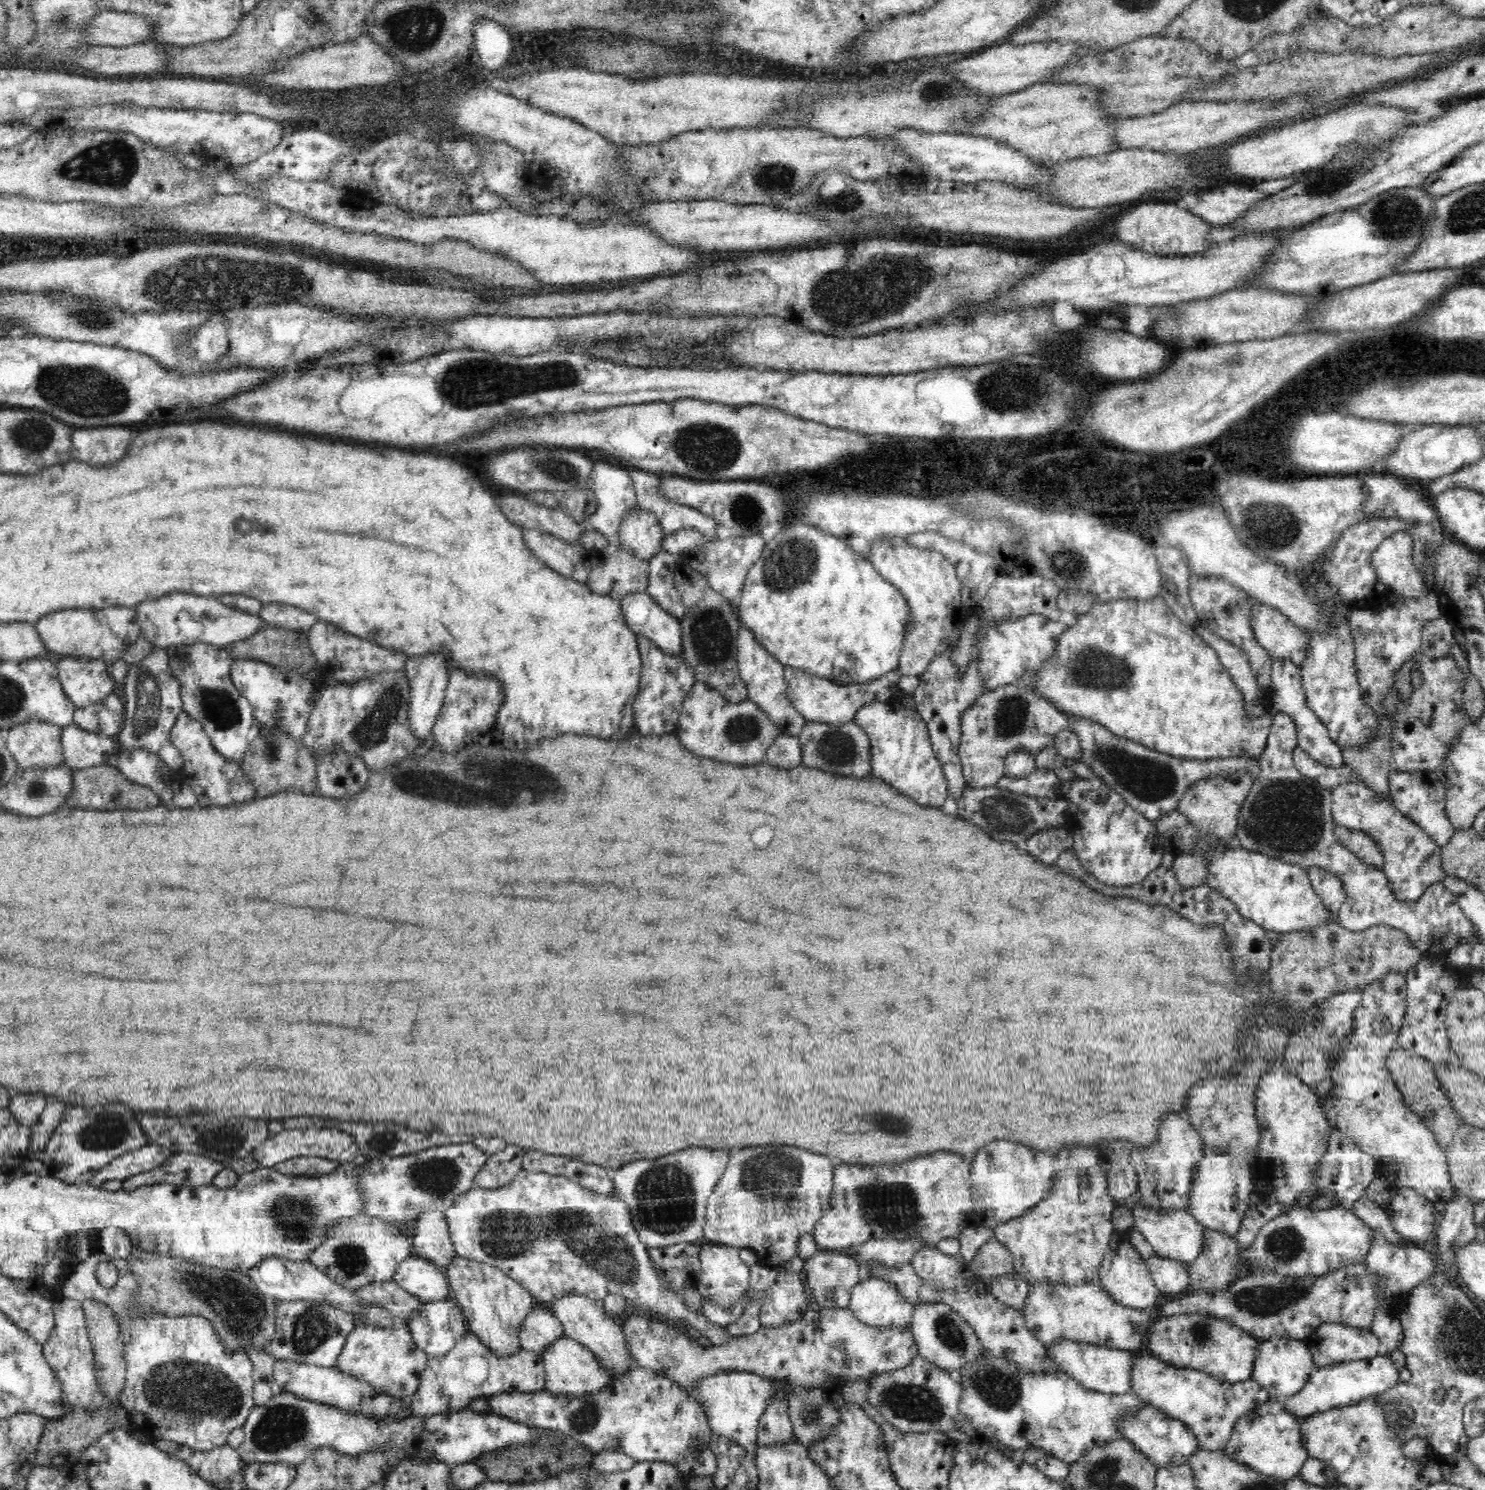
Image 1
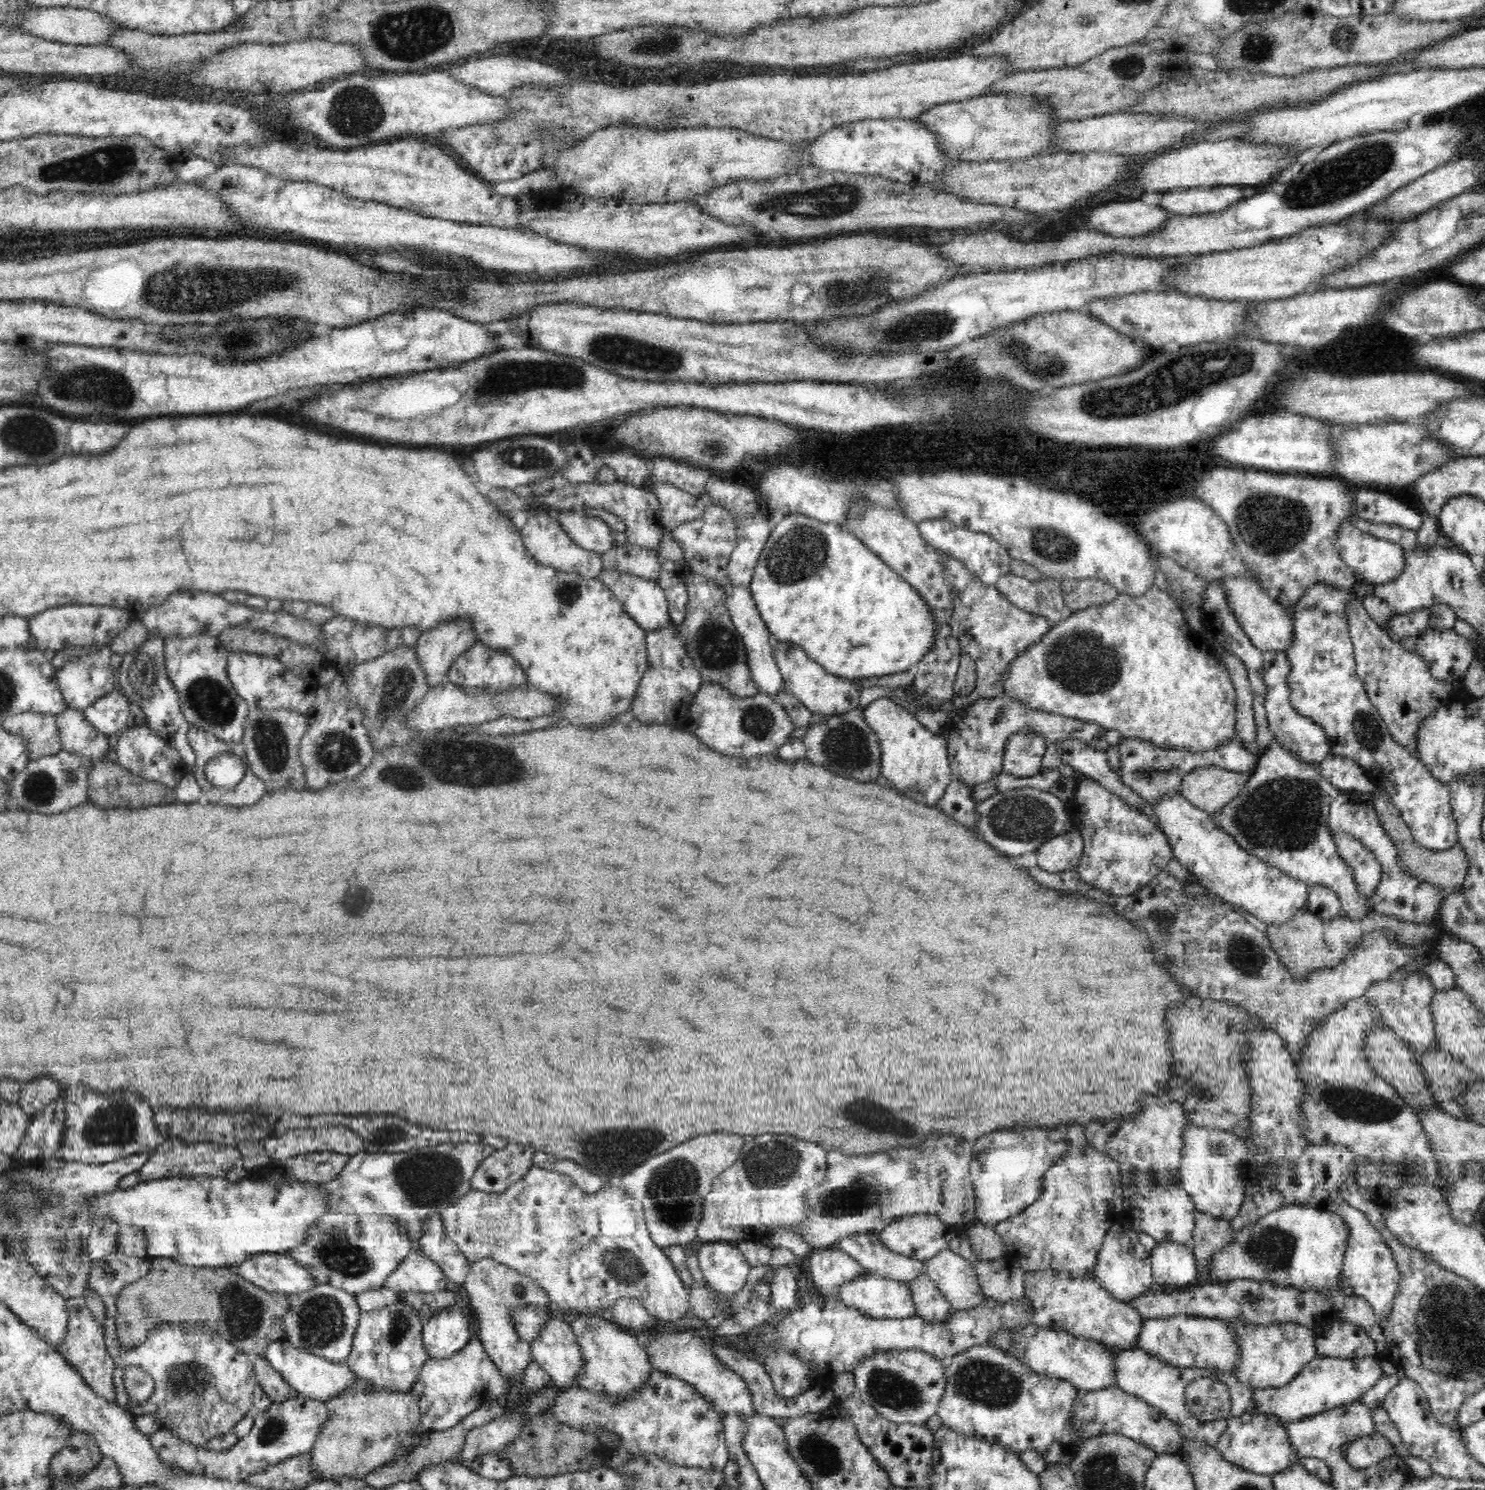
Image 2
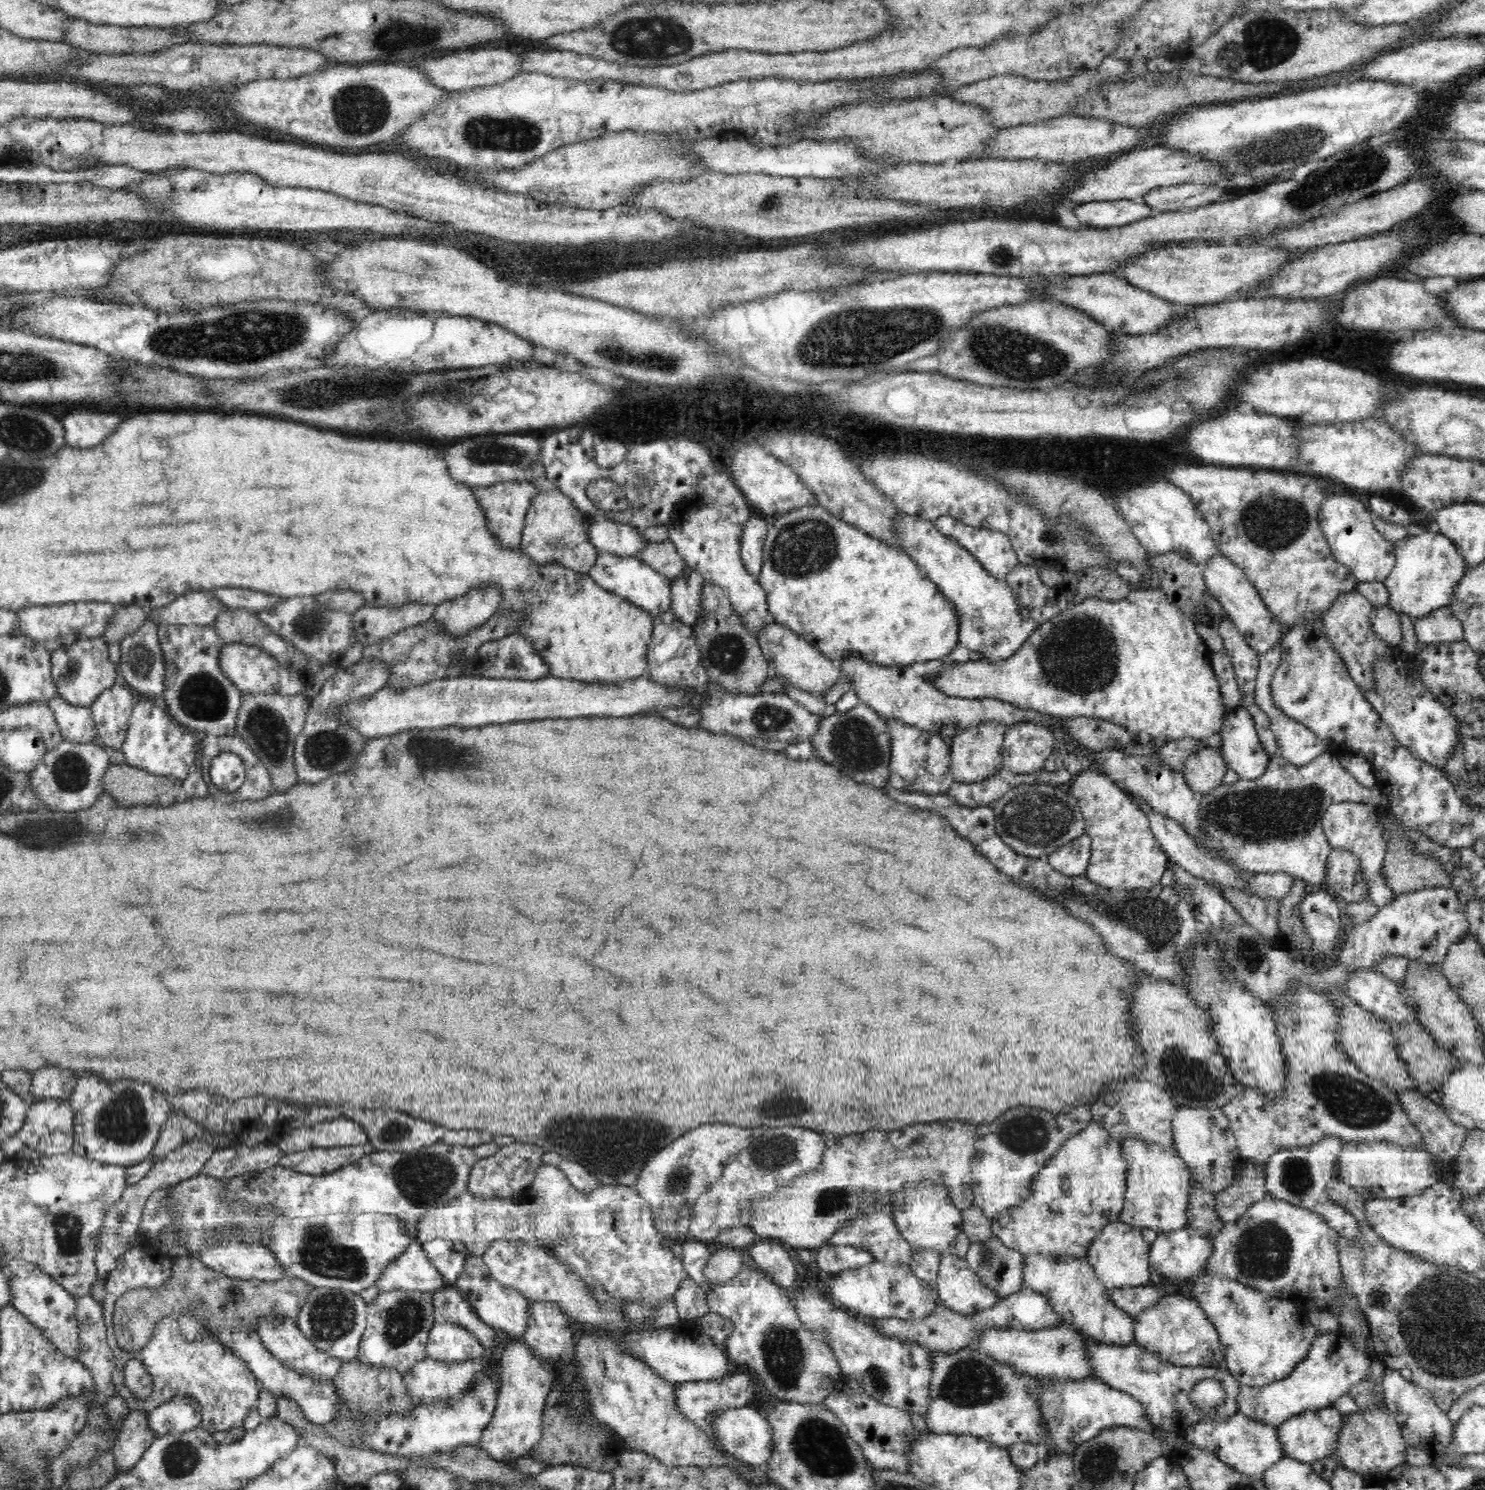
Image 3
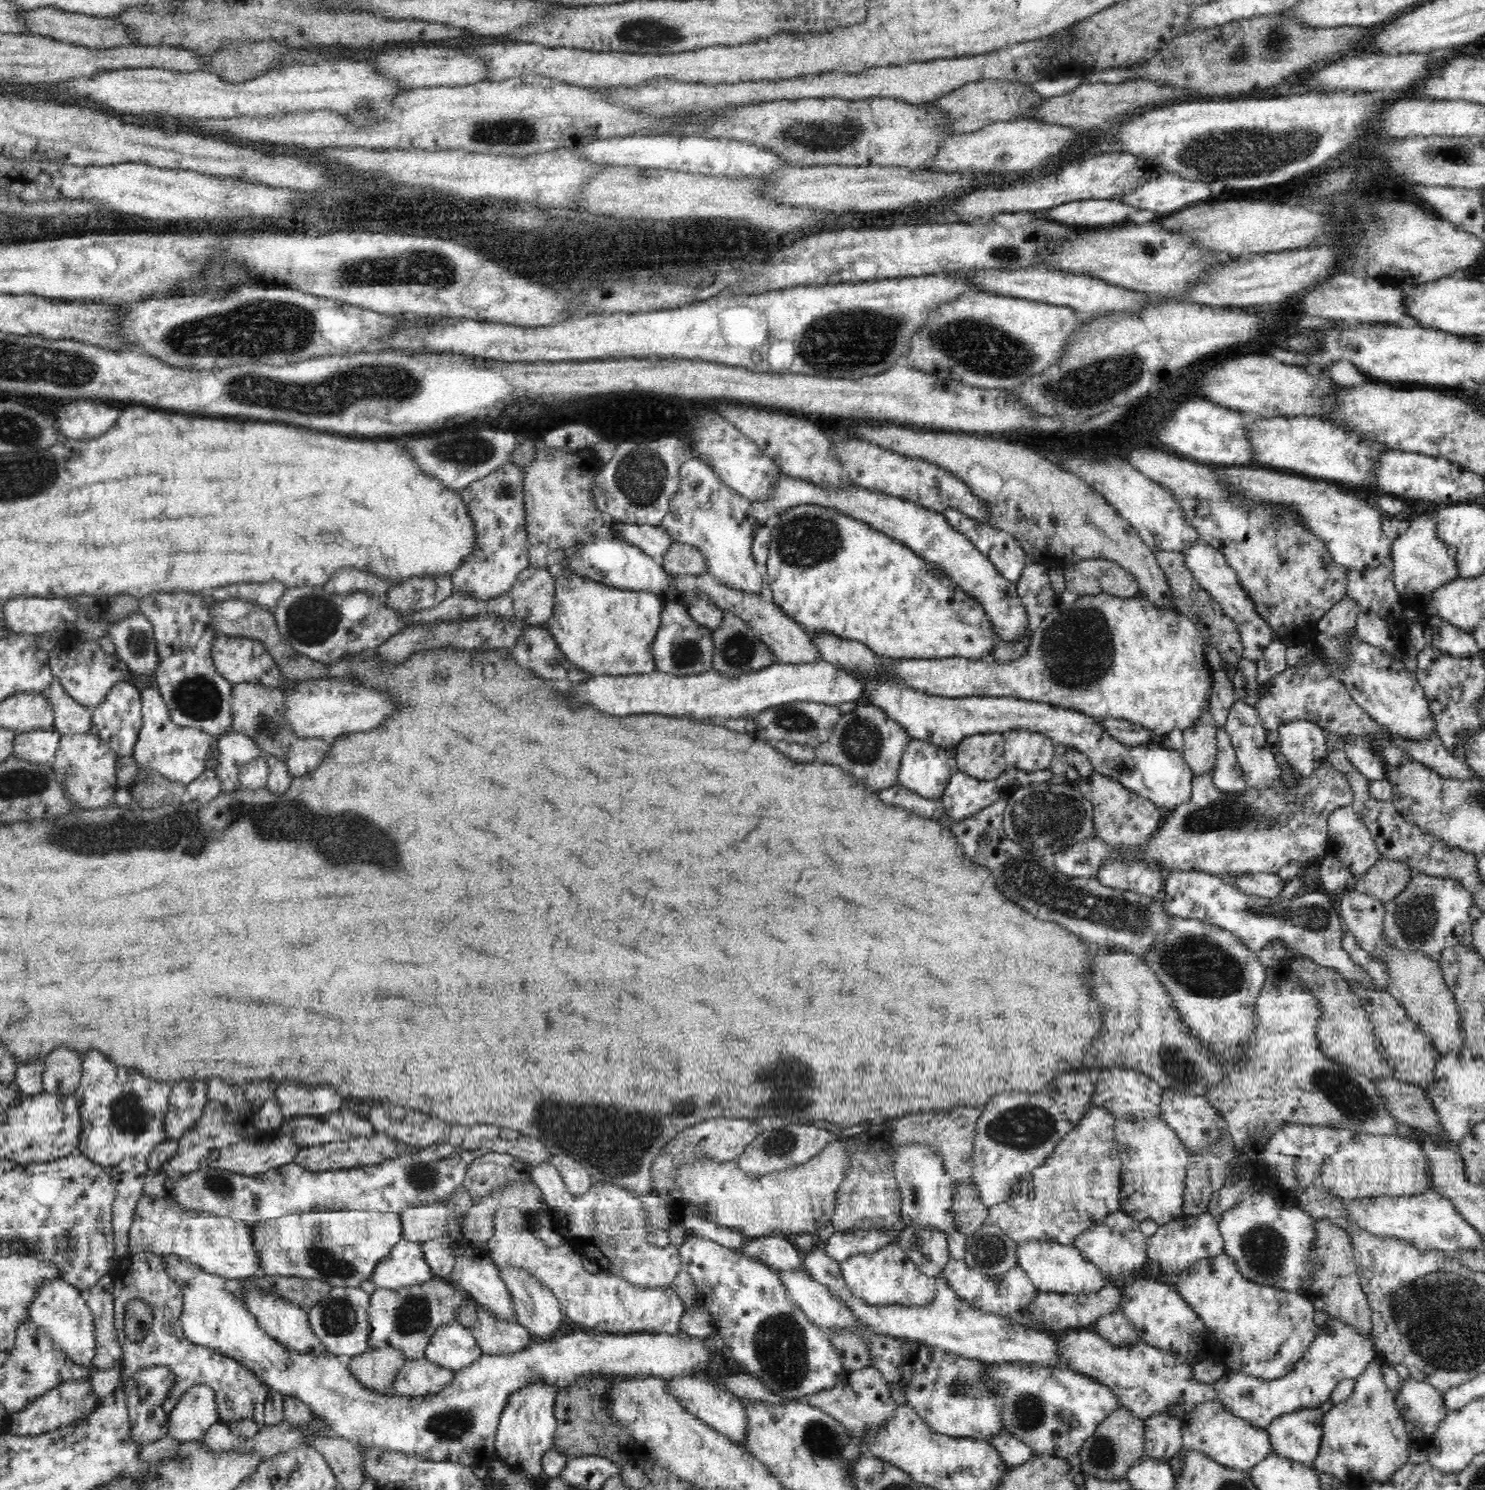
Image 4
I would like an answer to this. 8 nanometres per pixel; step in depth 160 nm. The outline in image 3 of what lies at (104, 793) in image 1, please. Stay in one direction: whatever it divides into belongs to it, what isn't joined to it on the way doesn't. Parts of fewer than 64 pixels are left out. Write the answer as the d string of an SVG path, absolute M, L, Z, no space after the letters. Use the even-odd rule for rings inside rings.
M123 762L111 764L104 776L104 792L110 793L123 807L172 806L188 800L180 779L163 779Z

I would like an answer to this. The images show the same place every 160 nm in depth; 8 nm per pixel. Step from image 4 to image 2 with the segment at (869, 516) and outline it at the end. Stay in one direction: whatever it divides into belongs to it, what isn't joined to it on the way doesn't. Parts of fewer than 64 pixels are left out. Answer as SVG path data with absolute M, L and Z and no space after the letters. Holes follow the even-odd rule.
M946 555L944 569L953 593L952 616L949 619L951 635L959 641L961 650L975 660L974 691L981 698L996 697L1004 691L1004 674L1007 674L1013 660L1040 641L1054 624L1050 624L1047 617L1016 607L996 590L995 585L984 585L978 578L972 577L964 563Z

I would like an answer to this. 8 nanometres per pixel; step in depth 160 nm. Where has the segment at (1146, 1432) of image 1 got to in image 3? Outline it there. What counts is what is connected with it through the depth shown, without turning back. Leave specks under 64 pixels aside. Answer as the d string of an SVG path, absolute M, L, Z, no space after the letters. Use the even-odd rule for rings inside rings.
M1092 1374L1079 1379L1038 1379L1035 1404L1039 1408L1048 1443L1057 1454L1073 1455L1084 1442L1096 1438L1097 1434L1111 1426L1128 1425L1148 1432L1155 1426L1132 1395L1113 1389Z

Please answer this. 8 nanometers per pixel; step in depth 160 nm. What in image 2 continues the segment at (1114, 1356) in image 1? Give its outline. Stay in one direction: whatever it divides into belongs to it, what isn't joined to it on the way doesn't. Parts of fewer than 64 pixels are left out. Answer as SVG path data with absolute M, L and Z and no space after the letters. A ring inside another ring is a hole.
M1032 1324L1025 1326L1016 1338L1012 1354L1033 1372L1070 1382L1081 1392L1095 1391L1115 1385L1115 1366L1108 1348L1102 1343L1077 1337L1064 1330L1042 1329Z

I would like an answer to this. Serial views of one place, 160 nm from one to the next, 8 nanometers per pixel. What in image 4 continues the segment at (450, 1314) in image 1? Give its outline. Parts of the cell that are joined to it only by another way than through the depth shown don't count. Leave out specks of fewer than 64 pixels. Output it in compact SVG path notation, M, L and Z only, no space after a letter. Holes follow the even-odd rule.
M460 1322L437 1328L424 1352L430 1362L454 1373L474 1364L483 1354L472 1331Z

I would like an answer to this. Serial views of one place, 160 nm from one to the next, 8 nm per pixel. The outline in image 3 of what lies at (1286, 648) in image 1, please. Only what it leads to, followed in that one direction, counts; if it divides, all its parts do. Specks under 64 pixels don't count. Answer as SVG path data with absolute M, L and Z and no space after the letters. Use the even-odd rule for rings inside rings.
M1214 553L1203 564L1202 569L1205 589L1222 605L1227 618L1235 625L1249 648L1261 656L1281 642L1284 630L1273 620L1262 597L1240 567L1230 562L1222 553Z

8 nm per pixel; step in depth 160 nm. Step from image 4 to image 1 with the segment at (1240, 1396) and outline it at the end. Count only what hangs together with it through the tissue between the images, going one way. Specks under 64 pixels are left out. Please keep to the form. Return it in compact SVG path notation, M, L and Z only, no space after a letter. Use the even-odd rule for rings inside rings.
M1378 1355L1370 1359L1341 1362L1323 1367L1313 1367L1308 1382L1295 1395L1280 1398L1285 1409L1298 1417L1307 1417L1331 1408L1355 1405L1364 1399L1377 1396L1394 1388L1400 1382L1399 1370L1391 1355Z

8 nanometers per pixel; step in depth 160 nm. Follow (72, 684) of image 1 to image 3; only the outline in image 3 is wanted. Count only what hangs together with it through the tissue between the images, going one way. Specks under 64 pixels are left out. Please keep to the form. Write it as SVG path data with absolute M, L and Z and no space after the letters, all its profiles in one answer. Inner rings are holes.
M103 637L81 638L51 652L52 676L57 694L73 706L90 707L104 693L116 684L118 668L111 661L107 642Z

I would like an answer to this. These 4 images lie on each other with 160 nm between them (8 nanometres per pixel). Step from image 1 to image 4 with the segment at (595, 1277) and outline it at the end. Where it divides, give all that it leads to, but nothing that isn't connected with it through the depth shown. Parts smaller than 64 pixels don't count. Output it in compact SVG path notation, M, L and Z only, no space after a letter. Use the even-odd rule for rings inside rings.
M550 1162L533 1167L530 1179L539 1186L552 1212L562 1216L562 1230L570 1240L568 1243L578 1247L581 1256L595 1260L600 1269L616 1273L634 1286L656 1288L671 1285L681 1269L679 1249L672 1245L657 1247L646 1242L648 1216L640 1197L618 1185L593 1181L587 1194L574 1198ZM438 1203L406 1207L398 1214L402 1224L402 1239L423 1243L448 1237L448 1231L446 1231L448 1213L449 1210Z

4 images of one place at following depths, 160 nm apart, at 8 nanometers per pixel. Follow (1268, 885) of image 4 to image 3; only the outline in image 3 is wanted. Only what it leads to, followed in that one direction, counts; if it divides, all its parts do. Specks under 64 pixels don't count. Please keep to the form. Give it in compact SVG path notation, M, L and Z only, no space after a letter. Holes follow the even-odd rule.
M1135 797L1134 801L1148 813L1151 821L1150 827L1154 831L1154 836L1162 850L1169 856L1170 862L1178 863L1188 872L1207 880L1209 883L1215 884L1215 886L1248 893L1248 890L1250 890L1250 880L1254 880L1255 873L1240 870L1234 865L1218 859L1218 857L1208 856L1204 852L1200 852L1200 849L1193 844L1193 839L1188 836L1188 833L1184 831L1184 828L1182 828L1178 821L1154 812L1145 802L1139 802Z

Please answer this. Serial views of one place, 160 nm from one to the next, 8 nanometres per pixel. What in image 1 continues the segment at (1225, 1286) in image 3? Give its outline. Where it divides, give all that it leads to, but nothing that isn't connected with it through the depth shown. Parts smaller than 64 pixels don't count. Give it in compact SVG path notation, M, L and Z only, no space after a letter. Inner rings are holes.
M1286 1337L1268 1338L1261 1341L1259 1350L1256 1350L1251 1379L1268 1389L1272 1398L1280 1399L1295 1395L1302 1390L1303 1386L1308 1382L1309 1374L1312 1372L1313 1367L1312 1353L1308 1350L1305 1341Z

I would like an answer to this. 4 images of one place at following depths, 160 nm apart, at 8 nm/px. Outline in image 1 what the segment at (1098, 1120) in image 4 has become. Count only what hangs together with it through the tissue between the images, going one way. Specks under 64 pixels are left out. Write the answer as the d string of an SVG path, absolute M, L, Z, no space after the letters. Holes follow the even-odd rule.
M1090 1168L1086 1172L1062 1170L1054 1180L1052 1194L1026 1214L998 1226L996 1239L1008 1247L1016 1260L1016 1274L1029 1285L1046 1279L1066 1286L1095 1282L1115 1233L1112 1228L1115 1209L1102 1168Z

